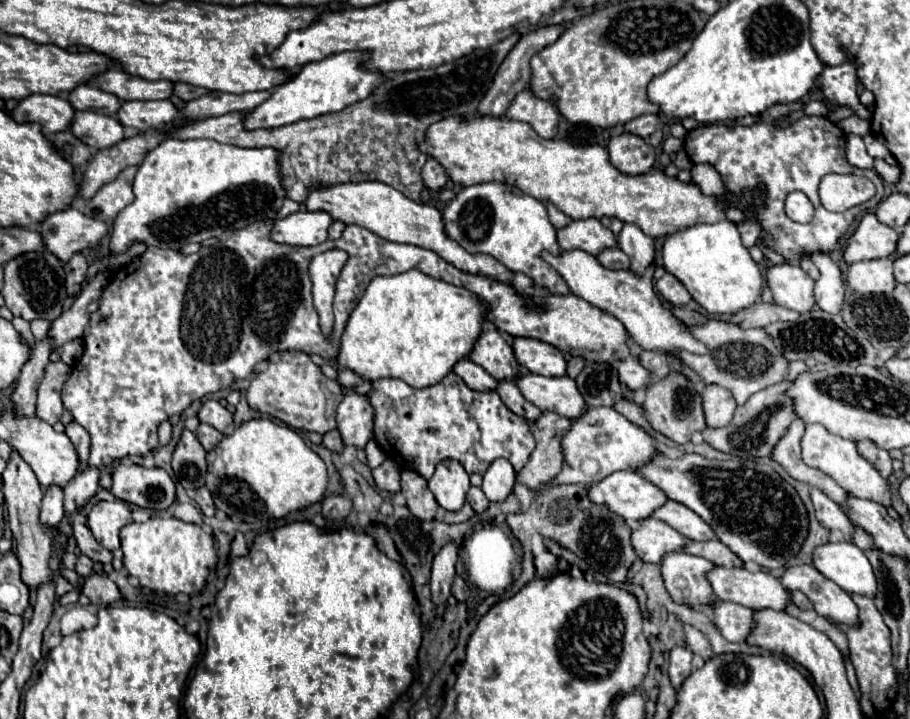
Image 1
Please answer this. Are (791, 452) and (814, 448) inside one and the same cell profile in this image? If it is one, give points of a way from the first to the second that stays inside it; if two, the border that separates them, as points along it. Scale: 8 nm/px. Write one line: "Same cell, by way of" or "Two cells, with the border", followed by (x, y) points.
Two cells, with the border (806, 425), (805, 433), (801, 440), (802, 457), (805, 464), (818, 468), (827, 476), (830, 476), (841, 488), (847, 489), (850, 496)

